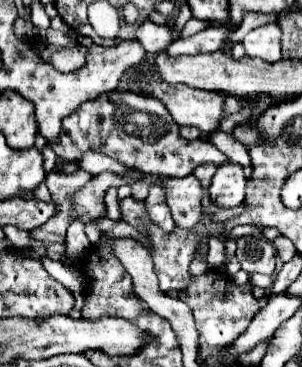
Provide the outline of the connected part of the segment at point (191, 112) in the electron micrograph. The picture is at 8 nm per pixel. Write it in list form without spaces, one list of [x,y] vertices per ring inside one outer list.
[[[138,80],[138,90],[146,96],[158,98],[166,104],[172,118],[180,126],[196,126],[200,132],[208,134],[220,126],[224,98],[222,92],[202,92],[184,84],[166,84],[162,80]]]

